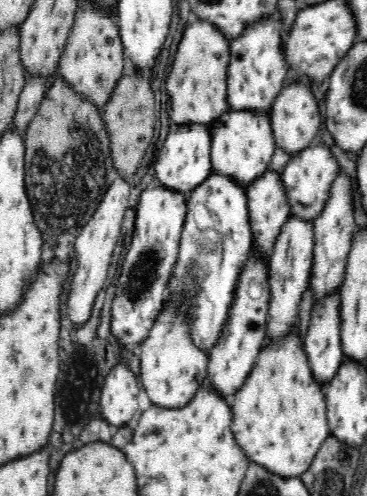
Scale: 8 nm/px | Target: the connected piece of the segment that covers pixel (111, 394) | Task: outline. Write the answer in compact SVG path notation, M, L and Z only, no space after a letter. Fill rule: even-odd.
M119 365L115 368L112 375L103 383L98 403L98 417L105 421L105 424L109 424L109 427L113 427L114 431L128 427L129 421L135 417L135 413L139 412L139 405L137 404L137 395L141 393L139 384L139 379L125 365Z

